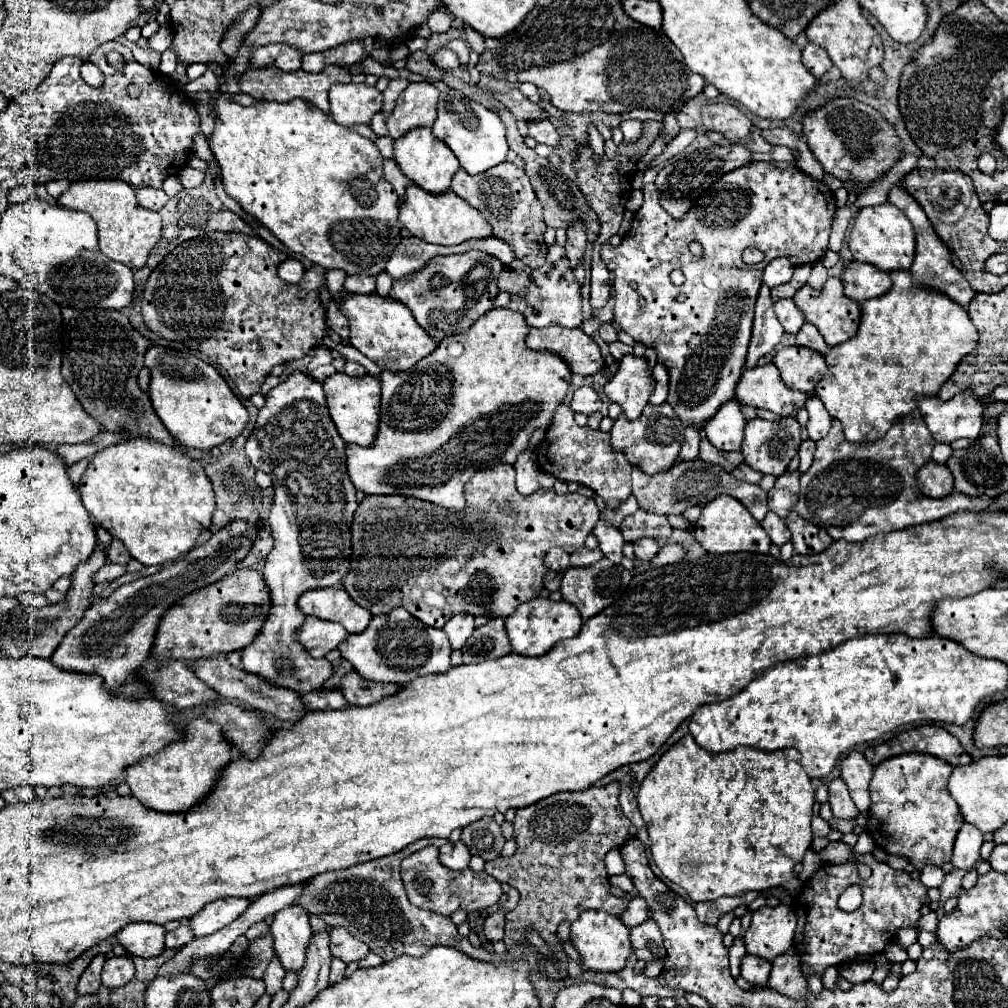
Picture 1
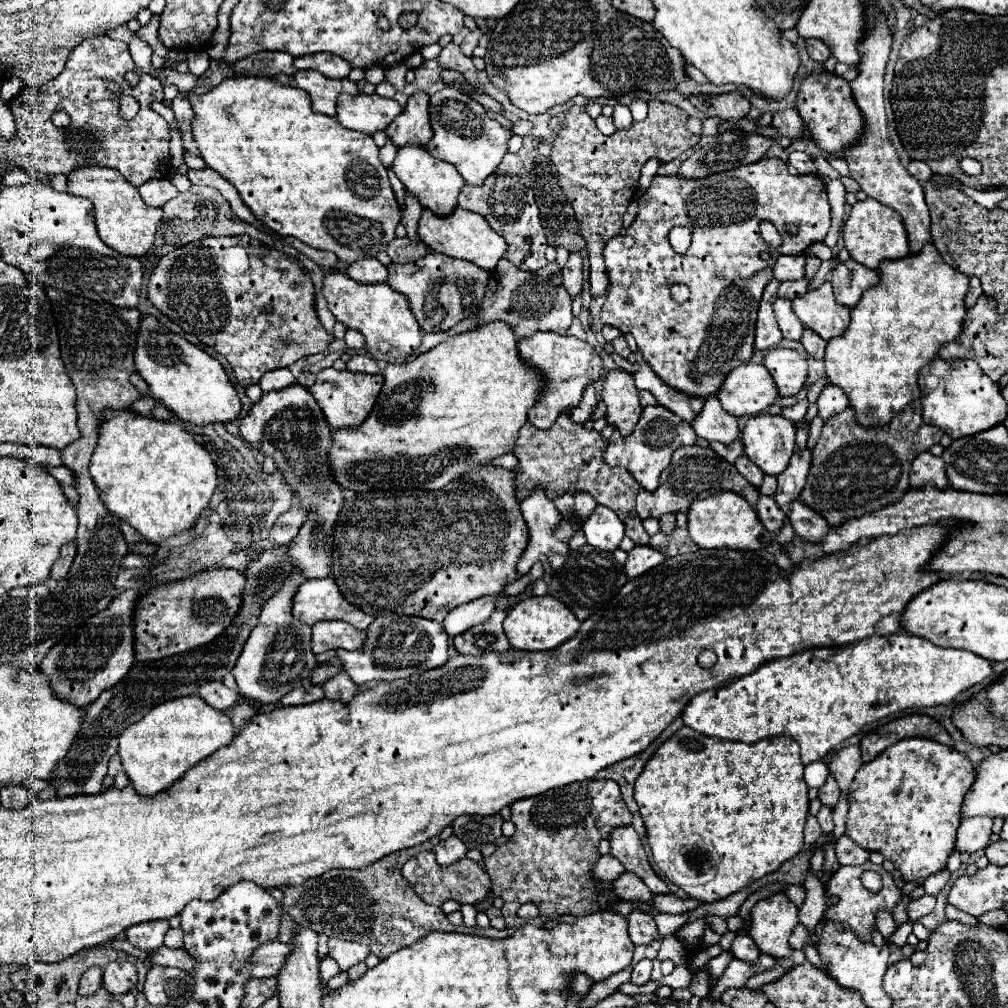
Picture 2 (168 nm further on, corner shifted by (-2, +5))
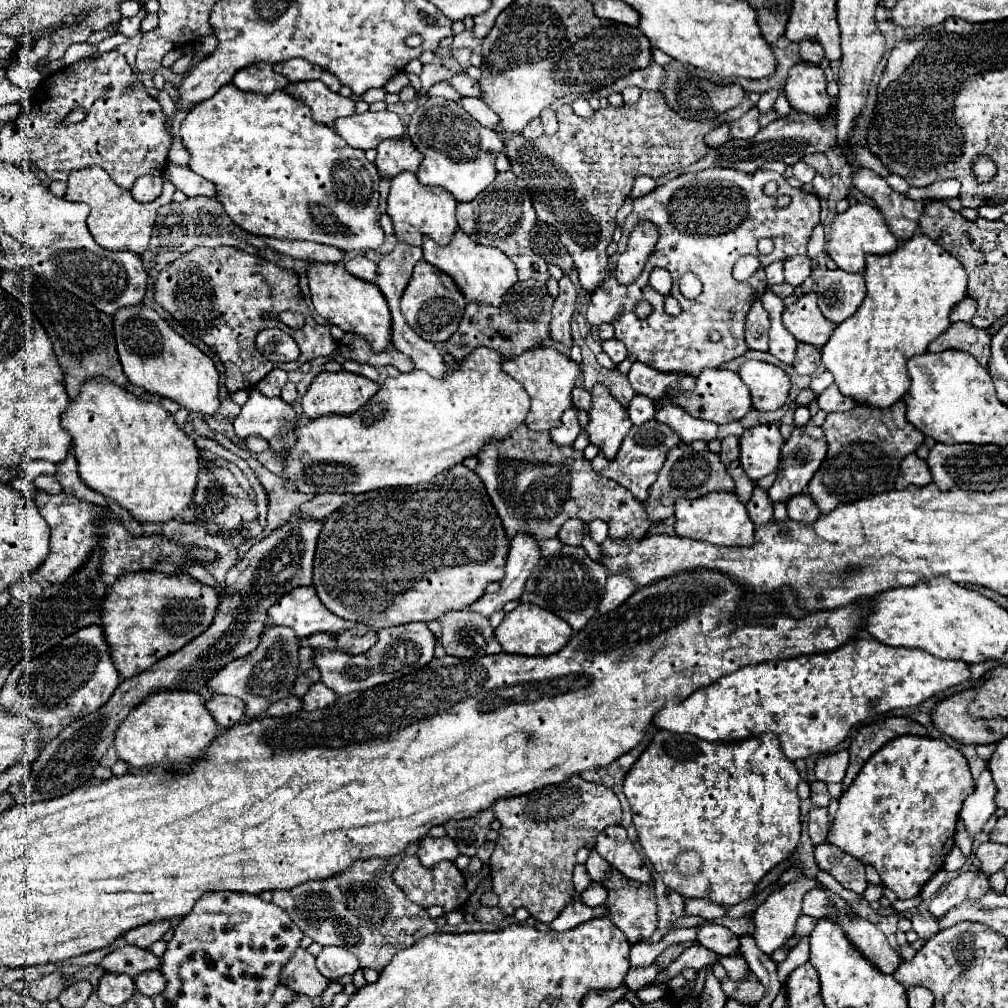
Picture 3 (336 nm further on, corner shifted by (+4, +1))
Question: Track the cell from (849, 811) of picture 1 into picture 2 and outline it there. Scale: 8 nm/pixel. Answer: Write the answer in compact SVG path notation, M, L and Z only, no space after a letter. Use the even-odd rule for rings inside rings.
M828 775L826 783L820 787L820 795L818 799L822 801L822 805L828 805L828 807L834 807L840 799L840 789L838 789L838 783L832 775Z

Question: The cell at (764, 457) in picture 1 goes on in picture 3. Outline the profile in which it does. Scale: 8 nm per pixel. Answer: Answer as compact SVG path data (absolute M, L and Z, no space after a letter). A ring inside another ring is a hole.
M756 425L740 437L740 463L746 475L756 483L758 479L778 471L780 449L784 439L778 425Z

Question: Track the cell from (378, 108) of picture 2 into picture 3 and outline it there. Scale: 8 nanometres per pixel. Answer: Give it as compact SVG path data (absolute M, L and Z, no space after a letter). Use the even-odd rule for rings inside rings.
M366 111L362 115L354 113L350 117L342 117L336 121L334 129L342 139L356 149L376 149L378 143L386 139L404 139L406 137L406 127L402 125L400 117L390 111L380 111L372 113Z

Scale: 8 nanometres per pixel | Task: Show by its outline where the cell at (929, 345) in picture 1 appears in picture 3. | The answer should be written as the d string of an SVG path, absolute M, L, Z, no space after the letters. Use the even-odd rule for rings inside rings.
M916 233L884 257L866 255L864 279L868 287L864 301L850 319L834 329L828 343L822 347L822 363L834 373L834 381L844 395L884 409L902 399L910 387L910 375L906 369L908 359L926 353L928 343L950 327L952 307L966 297L966 271L960 267L958 259L948 255L930 237Z

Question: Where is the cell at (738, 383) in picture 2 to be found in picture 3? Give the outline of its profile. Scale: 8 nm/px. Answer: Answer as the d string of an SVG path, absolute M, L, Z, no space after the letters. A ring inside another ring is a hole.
M706 369L706 371L702 371L696 377L694 391L678 391L676 399L672 399L672 405L682 407L690 415L696 415L698 419L712 421L716 425L738 421L752 409L748 387L742 383L742 379L734 371L726 371L726 369Z

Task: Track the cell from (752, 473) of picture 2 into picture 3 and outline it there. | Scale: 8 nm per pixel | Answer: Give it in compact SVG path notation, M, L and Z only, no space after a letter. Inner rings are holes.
M740 461L730 463L730 465L728 465L728 473L732 475L732 479L734 479L734 483L736 483L734 493L738 495L738 499L740 499L742 503L748 503L748 499L750 499L750 495L752 495L752 491L754 491L754 483L752 483L752 481L748 479L748 475L744 473Z

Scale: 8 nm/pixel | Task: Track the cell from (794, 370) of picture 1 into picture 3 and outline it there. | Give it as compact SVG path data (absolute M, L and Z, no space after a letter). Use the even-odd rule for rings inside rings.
M744 361L738 375L748 385L756 411L776 411L786 403L790 379L780 367L762 361Z

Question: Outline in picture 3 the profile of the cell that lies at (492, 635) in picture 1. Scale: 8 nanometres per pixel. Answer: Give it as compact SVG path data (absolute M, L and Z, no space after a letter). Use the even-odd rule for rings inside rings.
M470 609L446 611L440 619L440 643L452 657L482 657L500 653L502 647L490 629L488 617Z

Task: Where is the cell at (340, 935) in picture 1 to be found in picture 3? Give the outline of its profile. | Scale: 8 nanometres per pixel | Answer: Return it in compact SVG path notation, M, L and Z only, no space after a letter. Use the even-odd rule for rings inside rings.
M324 947L322 953L316 957L316 967L330 981L338 981L340 977L352 975L360 965L350 951L342 947Z

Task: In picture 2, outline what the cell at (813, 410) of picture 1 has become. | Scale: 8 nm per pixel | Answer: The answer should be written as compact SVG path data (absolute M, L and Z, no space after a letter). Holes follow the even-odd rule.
M826 385L816 401L818 405L818 417L822 421L832 419L832 415L838 415L840 411L844 411L848 407L848 397L844 395L844 391L840 387L834 385Z

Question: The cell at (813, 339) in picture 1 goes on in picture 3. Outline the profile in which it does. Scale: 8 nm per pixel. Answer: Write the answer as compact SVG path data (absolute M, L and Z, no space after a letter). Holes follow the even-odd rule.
M798 343L794 369L798 375L814 375L820 367L820 349L808 343Z

